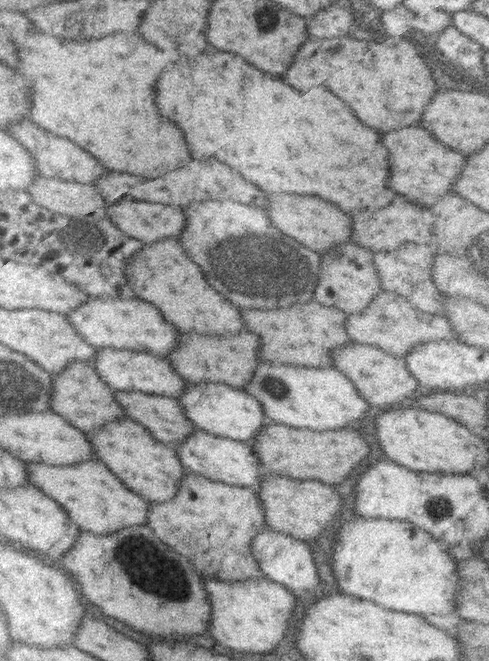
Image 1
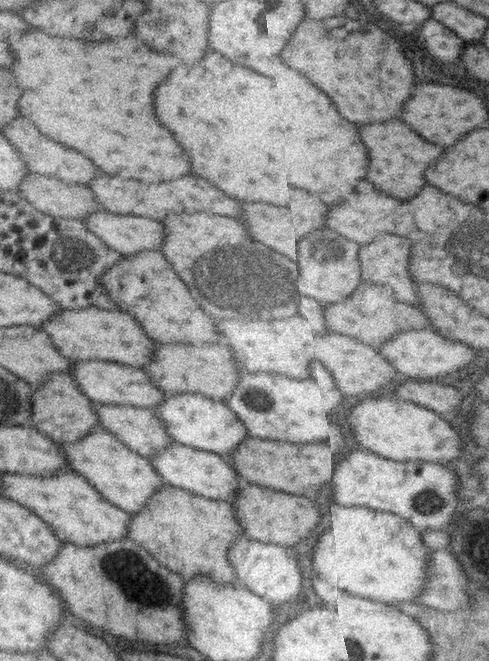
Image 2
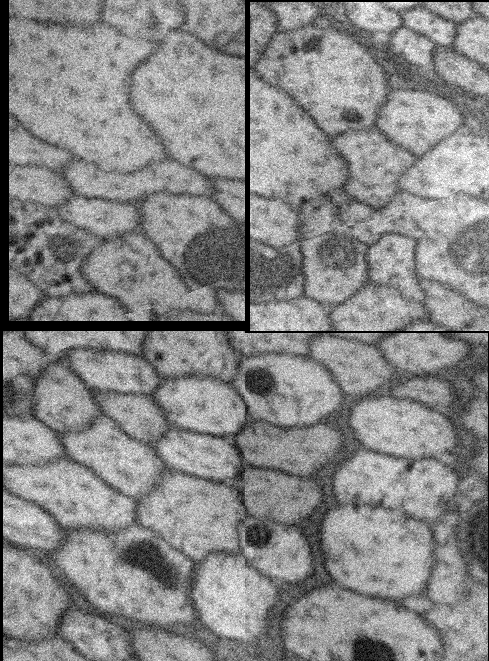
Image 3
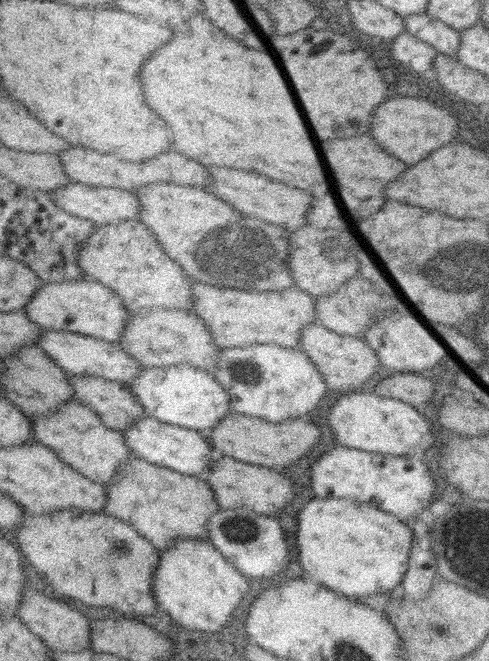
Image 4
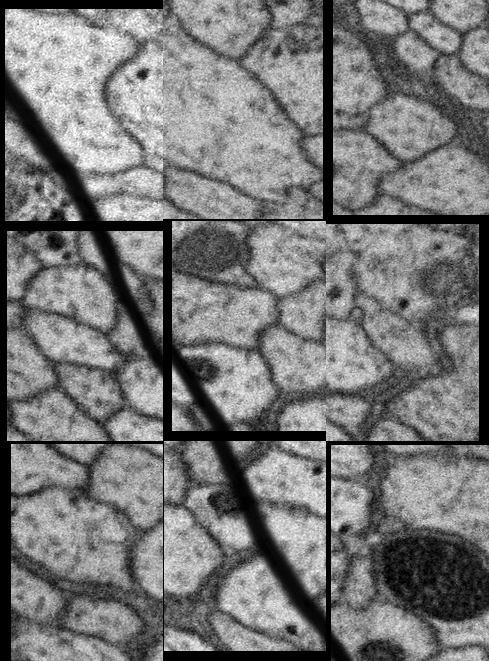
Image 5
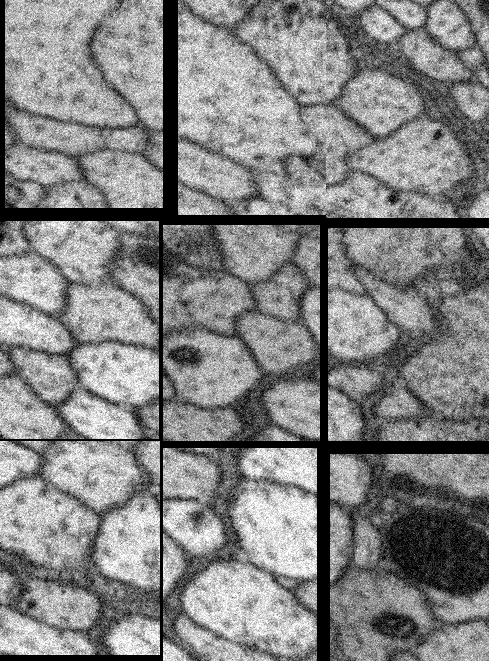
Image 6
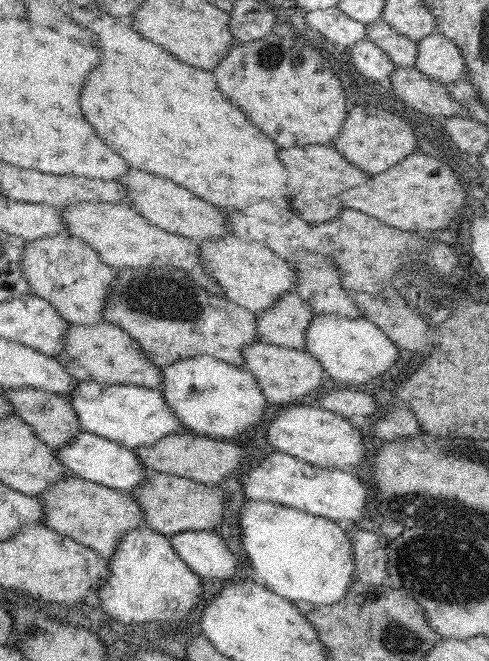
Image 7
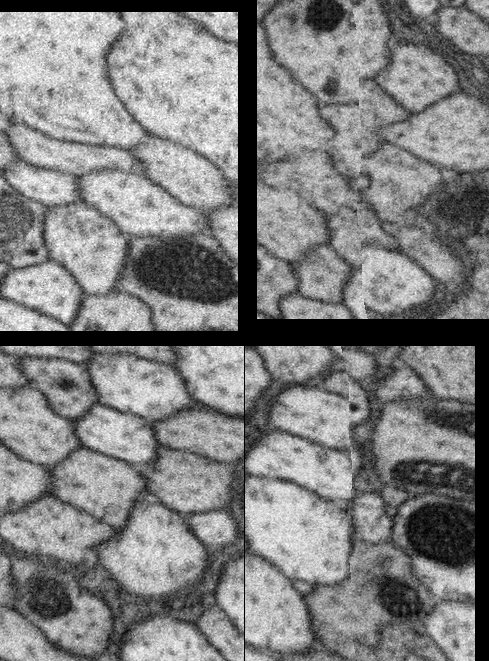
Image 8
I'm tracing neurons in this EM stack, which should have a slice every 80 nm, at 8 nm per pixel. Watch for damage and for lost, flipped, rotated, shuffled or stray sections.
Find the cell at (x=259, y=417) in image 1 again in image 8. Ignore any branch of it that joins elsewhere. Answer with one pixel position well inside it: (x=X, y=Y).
(x=155, y=391)

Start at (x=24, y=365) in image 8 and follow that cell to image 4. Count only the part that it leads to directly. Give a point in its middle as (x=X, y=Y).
(x=114, y=403)

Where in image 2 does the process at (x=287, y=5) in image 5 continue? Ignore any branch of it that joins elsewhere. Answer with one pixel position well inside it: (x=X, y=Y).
(x=326, y=2)

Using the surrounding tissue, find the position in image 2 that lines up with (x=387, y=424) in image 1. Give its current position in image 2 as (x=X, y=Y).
(x=378, y=418)

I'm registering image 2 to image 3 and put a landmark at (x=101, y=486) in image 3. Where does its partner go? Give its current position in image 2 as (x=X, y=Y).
(x=81, y=493)

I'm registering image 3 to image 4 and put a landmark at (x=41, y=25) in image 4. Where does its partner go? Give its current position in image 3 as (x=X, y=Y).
(x=16, y=37)

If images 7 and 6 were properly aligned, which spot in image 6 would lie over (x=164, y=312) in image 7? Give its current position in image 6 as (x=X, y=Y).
(x=150, y=268)

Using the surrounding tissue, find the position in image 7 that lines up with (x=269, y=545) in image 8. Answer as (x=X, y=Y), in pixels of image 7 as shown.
(x=256, y=561)

